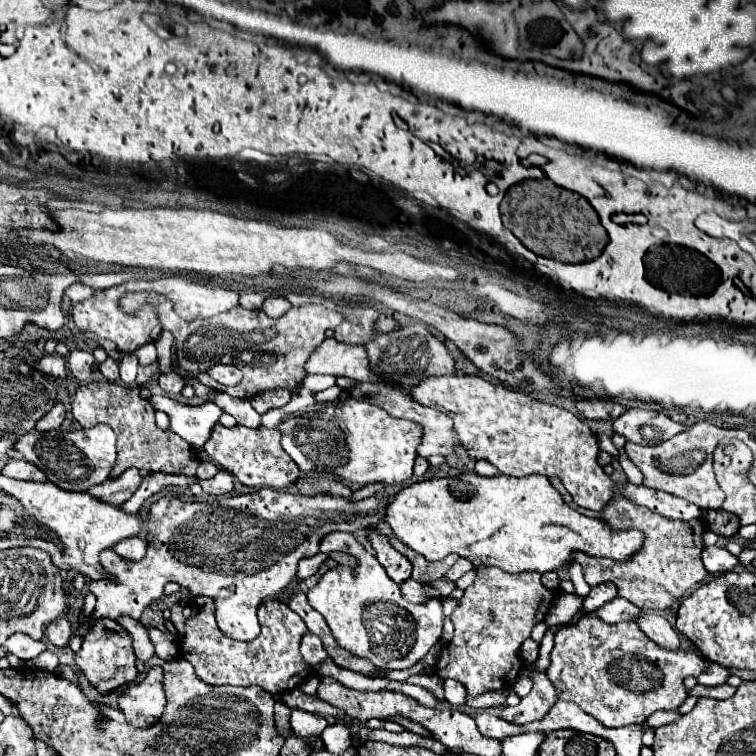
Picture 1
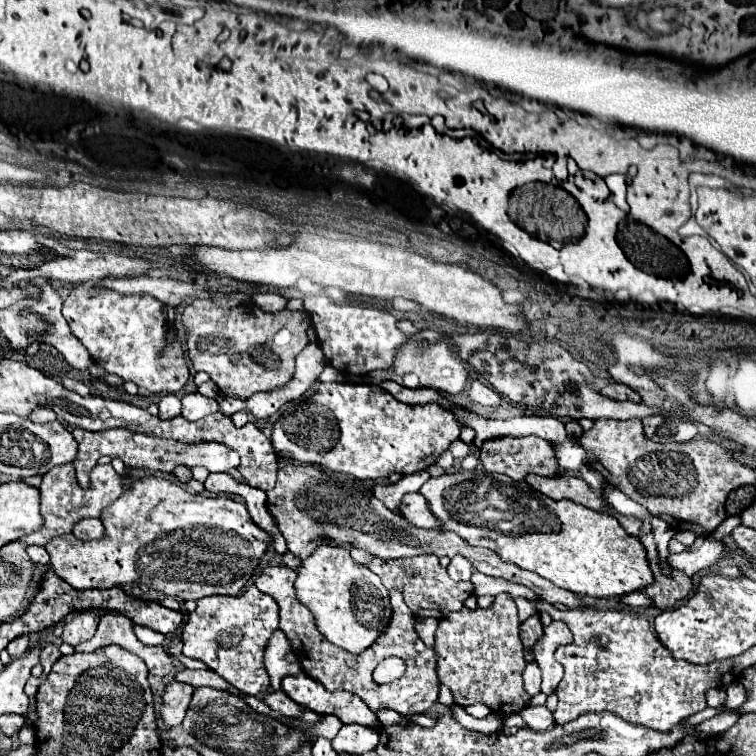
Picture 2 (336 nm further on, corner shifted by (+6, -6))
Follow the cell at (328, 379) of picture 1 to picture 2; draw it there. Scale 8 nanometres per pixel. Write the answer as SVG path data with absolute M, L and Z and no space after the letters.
M324 295L306 297L304 307L318 333L326 361L340 373L350 369L350 375L368 375L376 369L390 369L396 351L402 347L402 343L408 341L408 335L396 327L394 315L376 307L334 303Z

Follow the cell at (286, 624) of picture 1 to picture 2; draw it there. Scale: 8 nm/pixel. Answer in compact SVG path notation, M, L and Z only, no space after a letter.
M248 585L246 591L236 597L214 595L198 599L198 607L194 613L190 613L180 637L186 657L206 663L212 671L222 675L230 685L244 693L264 695L270 687L270 677L264 667L264 645L276 629L276 601L256 589L256 585Z

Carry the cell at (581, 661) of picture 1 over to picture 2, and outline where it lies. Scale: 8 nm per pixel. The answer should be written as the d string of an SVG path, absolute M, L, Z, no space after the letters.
M480 571L472 573L472 585L474 585L476 595L506 593L510 597L534 599L534 601L540 603L540 613L547 612L552 615L553 620L566 621L568 627L572 629L574 643L570 643L564 649L558 649L554 653L554 657L564 667L564 679L556 689L556 695L558 695L558 707L556 707L556 713L554 713L556 725L570 723L584 713L610 711L610 713L614 713L614 715L618 715L618 717L622 717L630 723L638 723L638 725L644 725L644 727L650 727L650 729L656 729L656 731L670 731L670 727L674 727L674 723L678 723L680 719L706 709L706 697L704 695L710 687L720 687L720 685L726 687L736 679L734 677L734 663L736 663L734 659L716 661L716 663L708 663L708 665L694 665L694 663L686 663L682 659L674 659L672 653L660 643L656 631L650 629L648 619L640 613L598 611L598 609L592 609L592 607L562 611L550 605L550 603L542 601L540 597L536 597L528 587L518 587L516 583L506 583L502 579L482 575Z

